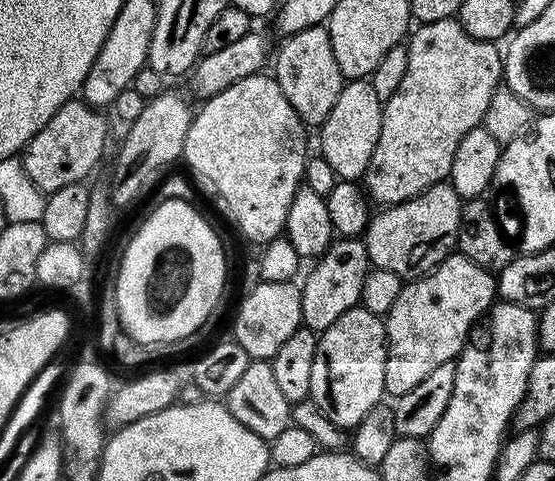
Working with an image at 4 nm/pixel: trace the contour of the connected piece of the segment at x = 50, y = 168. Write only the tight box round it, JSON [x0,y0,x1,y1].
[20,100,106,196]

